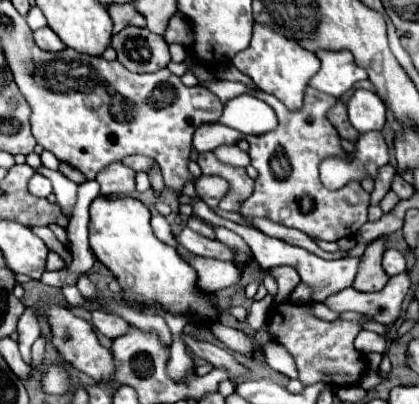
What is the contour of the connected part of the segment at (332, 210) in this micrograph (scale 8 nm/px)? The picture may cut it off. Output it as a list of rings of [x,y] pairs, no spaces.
[[[214,80],[202,86],[210,88],[222,104],[240,94],[256,94],[260,100],[266,100],[266,104],[272,106],[278,116],[278,126],[258,136],[242,136],[239,131],[220,122],[202,124],[194,134],[194,148],[198,152],[214,152],[216,146],[234,145],[240,140],[246,140],[250,144],[250,164],[258,170],[258,178],[254,194],[240,208],[242,216],[270,218],[278,224],[302,230],[312,238],[328,242],[356,236],[360,226],[368,220],[366,214],[370,206],[370,196],[362,190],[358,182],[350,182],[350,186],[344,186],[342,190],[328,190],[322,186],[318,176],[318,166],[326,156],[344,154],[340,146],[340,136],[326,118],[326,112],[336,104],[334,96],[308,86],[304,92],[304,106],[300,110],[288,110],[278,98],[266,96],[260,90],[250,90],[240,82]]]

